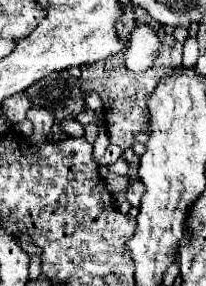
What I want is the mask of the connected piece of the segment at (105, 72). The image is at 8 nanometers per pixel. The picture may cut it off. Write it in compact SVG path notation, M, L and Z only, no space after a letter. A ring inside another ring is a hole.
M111 55L111 59L103 59L99 63L91 63L91 65L83 65L81 67L81 87L83 87L83 95L87 93L97 93L103 99L103 113L105 113L105 127L107 127L107 135L109 141L119 145L121 149L127 149L133 145L133 135L139 131L145 131L147 127L147 99L151 97L153 89L157 87L157 83L161 81L161 77L165 75L165 71L171 71L169 67L165 69L163 65L155 65L157 69L151 69L151 73L141 73L135 75L125 67L125 59L123 55Z

